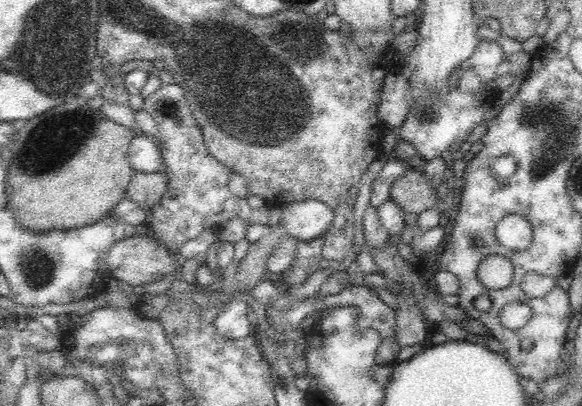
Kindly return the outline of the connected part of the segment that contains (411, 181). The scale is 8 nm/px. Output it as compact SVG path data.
M409 167L391 184L390 198L404 212L416 213L436 207L439 200L437 192L427 181L425 173Z

